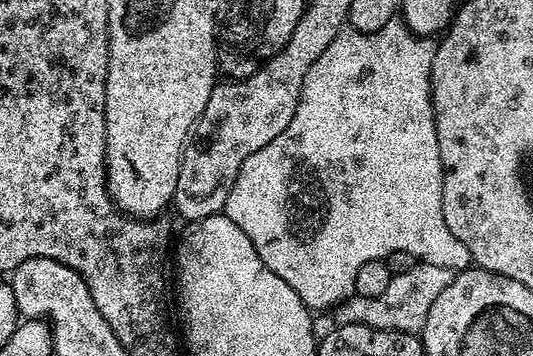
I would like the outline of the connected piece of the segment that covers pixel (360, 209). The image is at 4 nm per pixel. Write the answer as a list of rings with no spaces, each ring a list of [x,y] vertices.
[[[394,18],[387,26],[383,26],[383,30],[378,32],[342,30],[335,38],[335,42],[331,42],[331,46],[327,46],[327,50],[319,54],[311,70],[307,70],[307,78],[303,78],[301,101],[297,103],[297,109],[287,130],[283,130],[279,138],[267,142],[263,150],[255,150],[255,154],[251,154],[251,158],[243,162],[235,178],[235,186],[231,186],[231,194],[227,194],[223,215],[231,218],[231,222],[235,222],[235,226],[239,226],[239,230],[243,230],[247,238],[251,238],[267,270],[279,274],[279,278],[283,278],[283,282],[287,282],[287,286],[291,286],[291,290],[299,294],[299,298],[310,310],[336,309],[338,304],[342,304],[344,300],[354,295],[355,274],[366,262],[384,260],[386,256],[396,252],[410,252],[414,261],[450,268],[455,274],[464,272],[470,267],[471,261],[467,246],[463,246],[463,242],[459,242],[459,238],[455,238],[455,234],[447,230],[447,222],[443,222],[443,178],[445,175],[439,154],[439,138],[433,121],[433,91],[431,90],[431,66],[434,51],[435,44],[432,39],[415,35],[405,23],[397,18]]]

